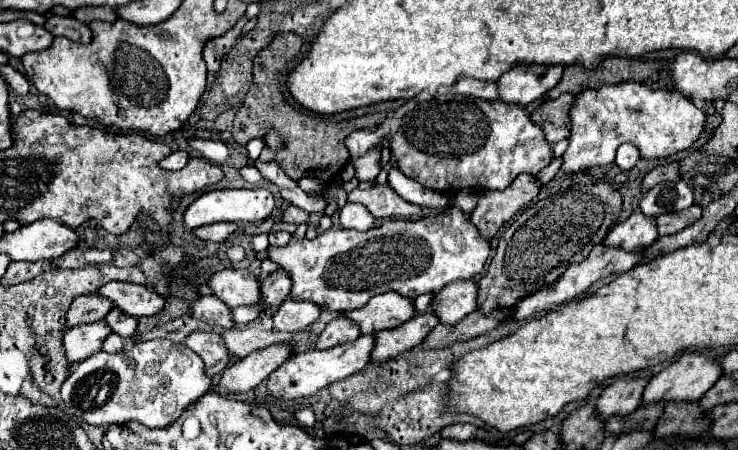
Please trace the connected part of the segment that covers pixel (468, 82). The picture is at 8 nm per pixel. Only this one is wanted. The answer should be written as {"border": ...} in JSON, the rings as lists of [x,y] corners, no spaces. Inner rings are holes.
{"border":[[[462,77],[456,81],[456,91],[462,95],[472,95],[472,97],[482,97],[488,101],[496,99],[496,81],[480,81],[480,79],[470,79]]]}

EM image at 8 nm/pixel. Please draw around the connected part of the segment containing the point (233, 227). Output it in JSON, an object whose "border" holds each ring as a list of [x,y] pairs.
{"border":[[[216,223],[216,225],[206,225],[206,227],[200,227],[200,229],[194,229],[194,235],[198,239],[218,243],[218,241],[226,241],[236,231],[238,231],[236,223]]]}

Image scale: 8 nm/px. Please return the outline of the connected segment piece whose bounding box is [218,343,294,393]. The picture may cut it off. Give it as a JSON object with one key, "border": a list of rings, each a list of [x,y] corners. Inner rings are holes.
{"border":[[[276,343],[264,349],[250,353],[246,359],[224,369],[218,387],[224,387],[230,393],[246,393],[274,373],[290,355],[294,347],[290,343]]]}

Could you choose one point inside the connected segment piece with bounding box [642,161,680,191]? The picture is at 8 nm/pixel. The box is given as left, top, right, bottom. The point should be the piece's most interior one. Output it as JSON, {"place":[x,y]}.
{"place":[669,171]}

